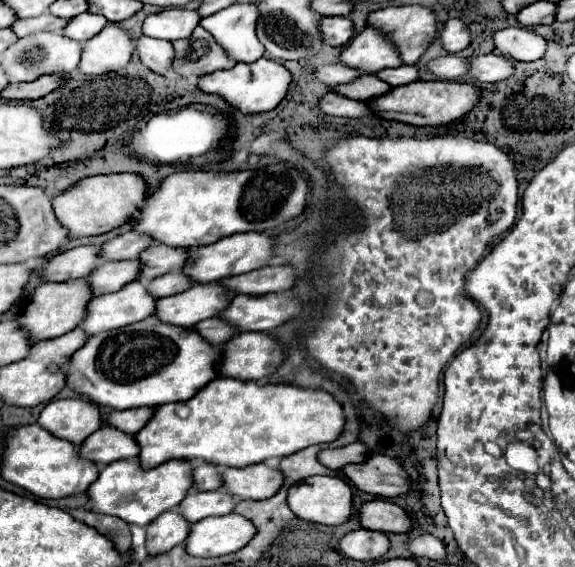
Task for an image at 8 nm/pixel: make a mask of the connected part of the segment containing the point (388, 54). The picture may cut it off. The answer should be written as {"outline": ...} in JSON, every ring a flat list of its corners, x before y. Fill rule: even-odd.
{"outline":[[370,26,348,42,348,46,338,56,338,62,348,68,360,70,362,74,376,74,384,68,402,66,396,48,384,38,382,32]]}

